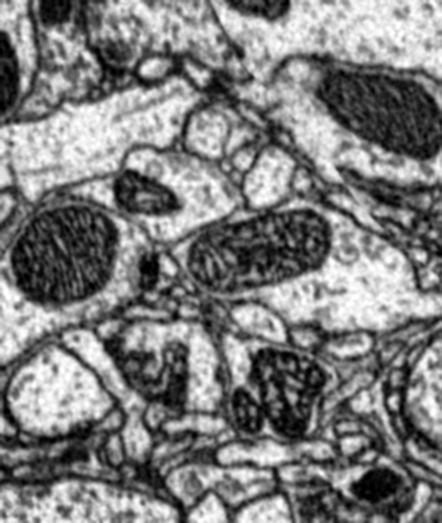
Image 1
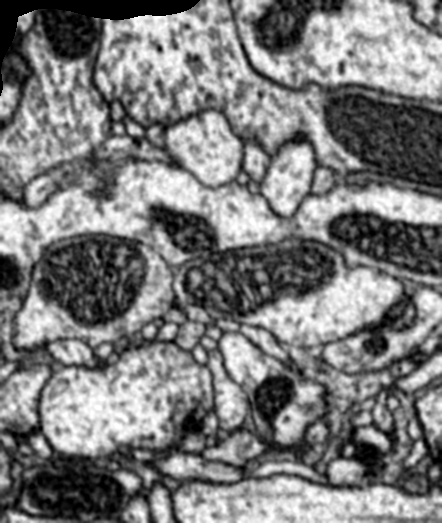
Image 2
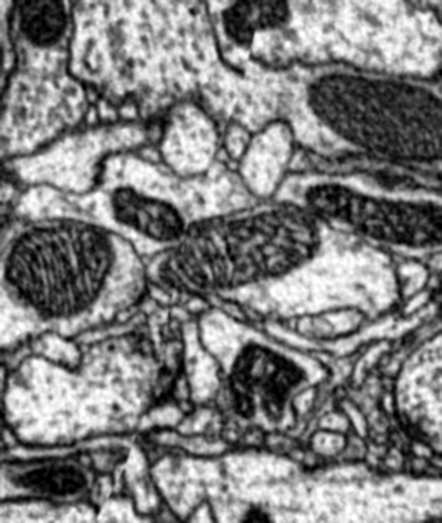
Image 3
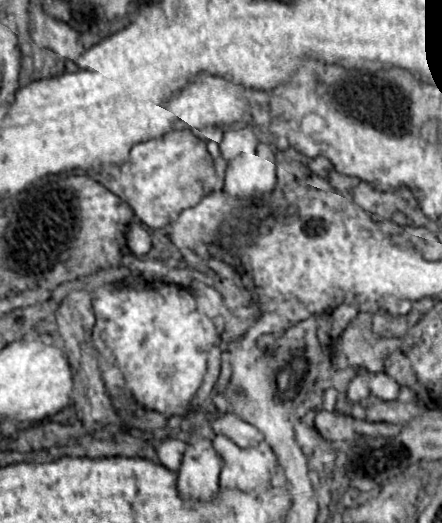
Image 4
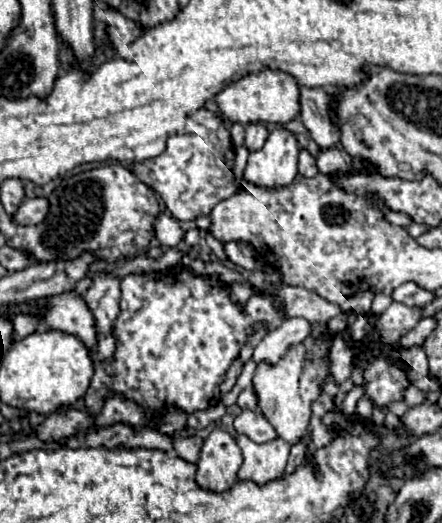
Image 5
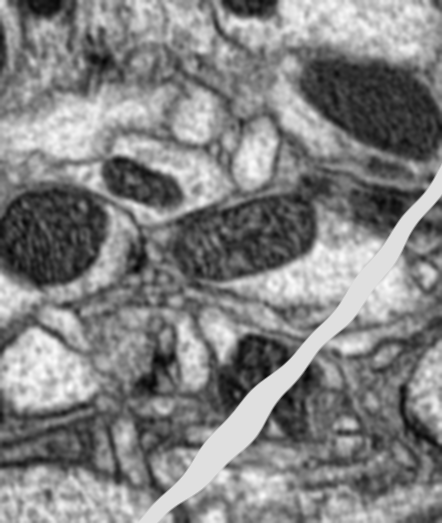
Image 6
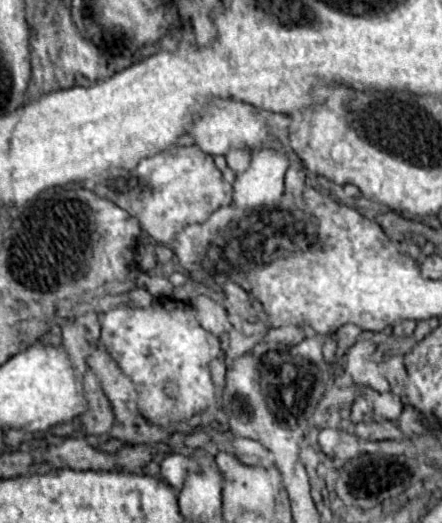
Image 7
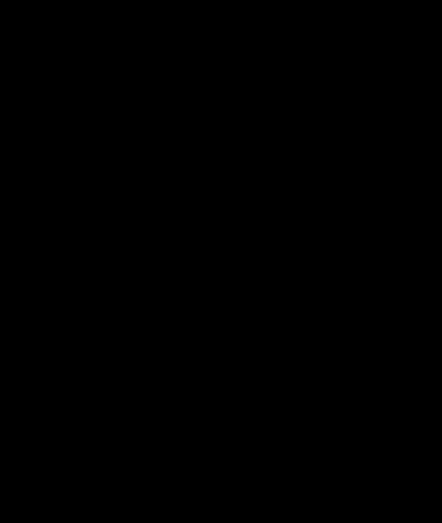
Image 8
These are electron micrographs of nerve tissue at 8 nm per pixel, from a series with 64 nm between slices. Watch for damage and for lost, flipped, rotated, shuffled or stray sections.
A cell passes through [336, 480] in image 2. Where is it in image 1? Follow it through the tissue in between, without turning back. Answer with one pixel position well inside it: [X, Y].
[349, 445]

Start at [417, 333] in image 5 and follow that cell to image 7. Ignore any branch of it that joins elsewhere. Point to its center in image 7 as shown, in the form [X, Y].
[360, 364]

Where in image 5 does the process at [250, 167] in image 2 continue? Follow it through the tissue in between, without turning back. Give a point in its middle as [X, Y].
[256, 135]

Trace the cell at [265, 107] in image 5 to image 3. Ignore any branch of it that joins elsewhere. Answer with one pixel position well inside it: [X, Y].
[191, 144]

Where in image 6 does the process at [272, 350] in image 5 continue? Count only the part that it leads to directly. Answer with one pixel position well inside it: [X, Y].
[302, 318]

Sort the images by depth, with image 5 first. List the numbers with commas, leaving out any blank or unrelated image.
5, 4, 7, 1, 6, 3, 2

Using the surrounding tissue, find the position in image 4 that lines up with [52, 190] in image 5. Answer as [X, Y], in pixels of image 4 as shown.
[20, 204]

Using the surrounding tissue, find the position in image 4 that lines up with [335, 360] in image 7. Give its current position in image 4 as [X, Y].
[330, 342]

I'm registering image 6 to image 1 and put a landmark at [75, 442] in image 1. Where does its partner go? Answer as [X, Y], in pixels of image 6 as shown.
[58, 425]

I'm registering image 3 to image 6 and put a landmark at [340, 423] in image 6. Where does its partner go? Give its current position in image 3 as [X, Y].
[330, 422]

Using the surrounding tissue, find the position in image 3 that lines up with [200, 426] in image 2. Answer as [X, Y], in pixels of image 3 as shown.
[174, 396]

